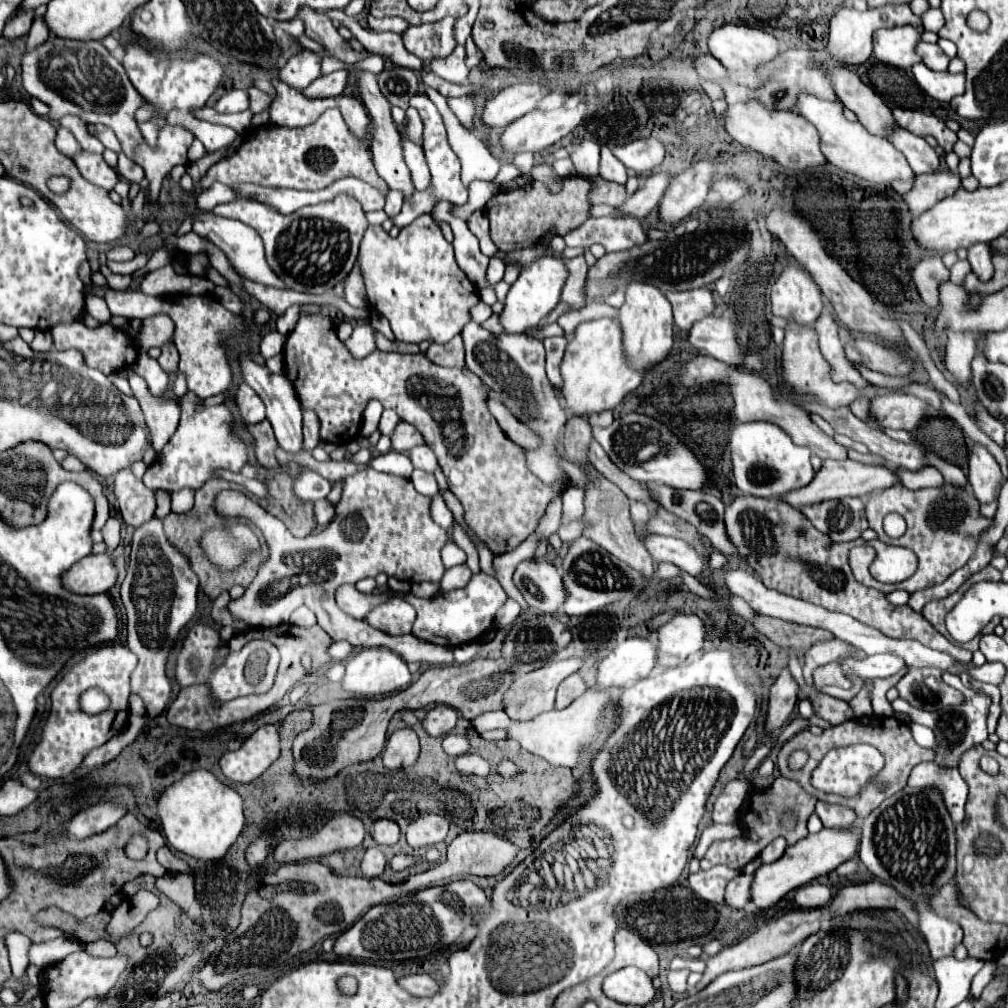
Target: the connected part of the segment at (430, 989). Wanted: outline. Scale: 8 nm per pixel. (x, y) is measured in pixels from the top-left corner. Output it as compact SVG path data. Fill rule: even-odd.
M414 974L414 976L404 976L398 980L398 984L408 990L410 994L416 994L416 996L434 996L438 990L440 990L440 984L430 978L428 974Z

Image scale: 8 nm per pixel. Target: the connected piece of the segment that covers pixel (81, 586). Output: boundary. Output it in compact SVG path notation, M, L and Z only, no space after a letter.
M92 554L78 560L64 576L62 582L76 594L102 594L108 592L118 578L118 568L108 554Z

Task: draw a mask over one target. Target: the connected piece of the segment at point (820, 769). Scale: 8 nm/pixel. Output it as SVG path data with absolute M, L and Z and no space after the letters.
M854 744L830 750L812 774L812 784L824 792L852 796L866 780L884 766L884 758L874 746Z

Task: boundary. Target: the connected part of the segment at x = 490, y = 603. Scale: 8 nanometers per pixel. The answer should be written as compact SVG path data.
M480 572L472 576L468 586L452 590L452 594L444 594L444 598L418 598L414 594L406 594L406 600L416 608L418 614L412 628L414 636L438 646L456 648L478 640L494 624L496 612L506 604L508 594L494 576Z

